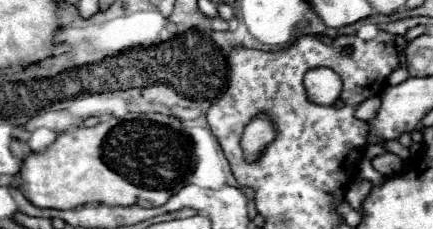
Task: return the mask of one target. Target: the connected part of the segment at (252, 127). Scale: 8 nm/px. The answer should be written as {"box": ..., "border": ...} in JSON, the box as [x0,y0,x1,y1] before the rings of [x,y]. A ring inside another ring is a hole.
{"box":[241,115,275,161],"border":[[[257,115],[245,127],[245,133],[241,137],[241,145],[243,145],[247,161],[255,161],[261,155],[263,147],[267,147],[273,139],[275,139],[275,127],[273,127],[273,123],[269,121],[267,115]]]}

